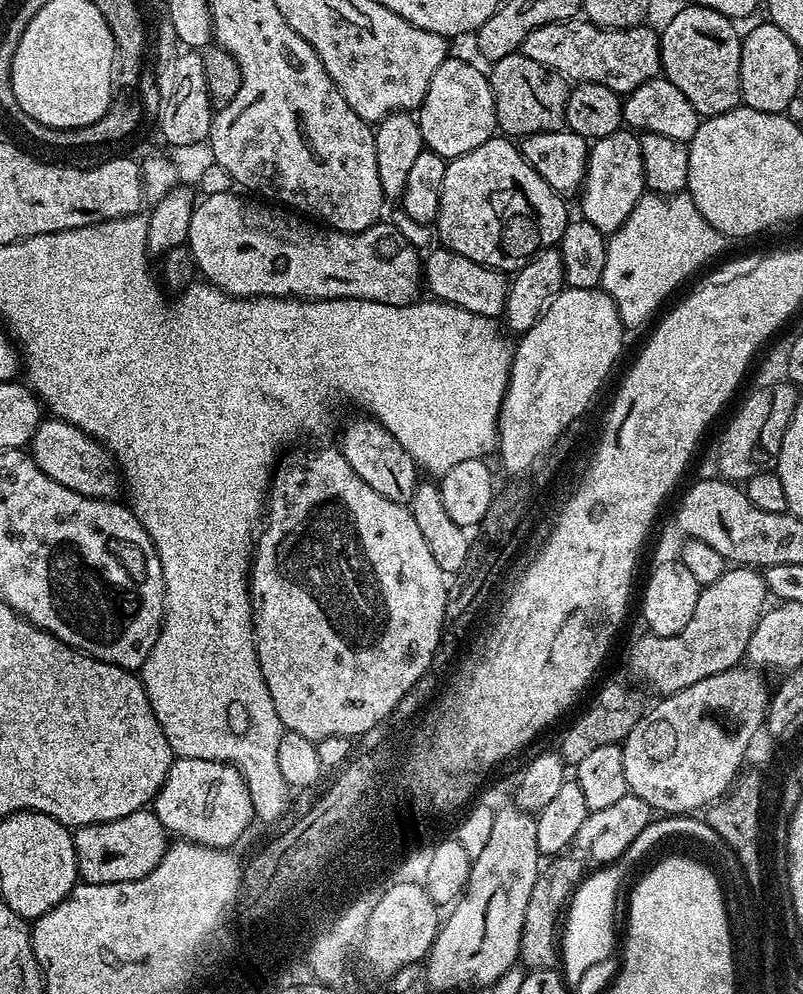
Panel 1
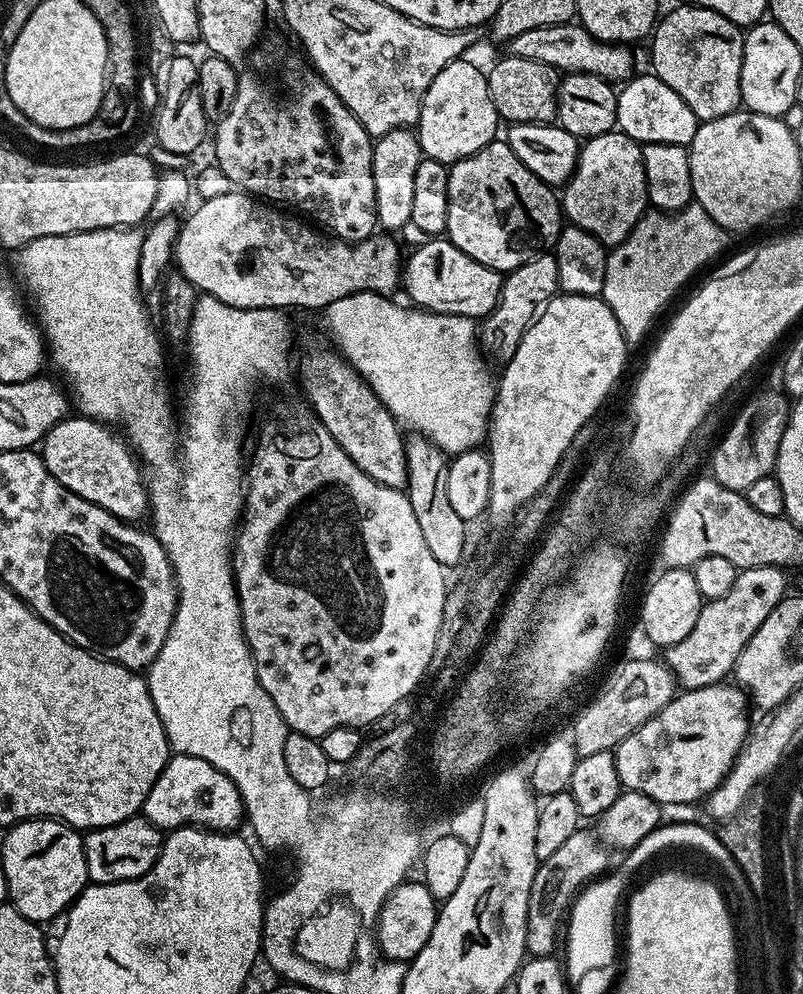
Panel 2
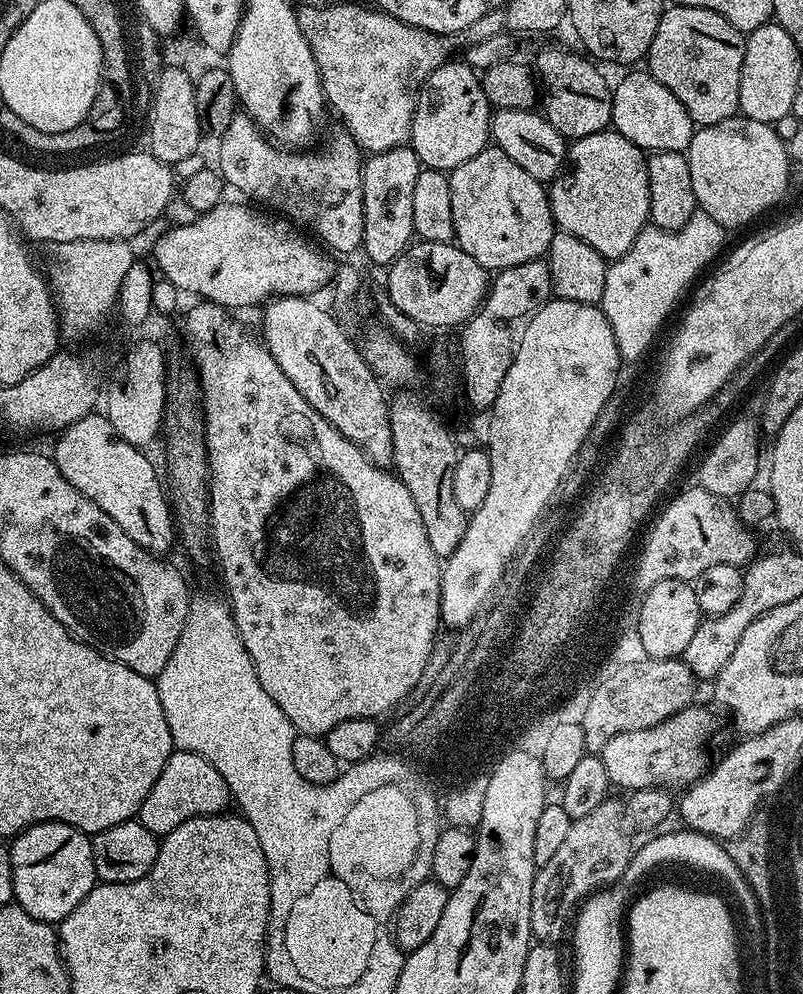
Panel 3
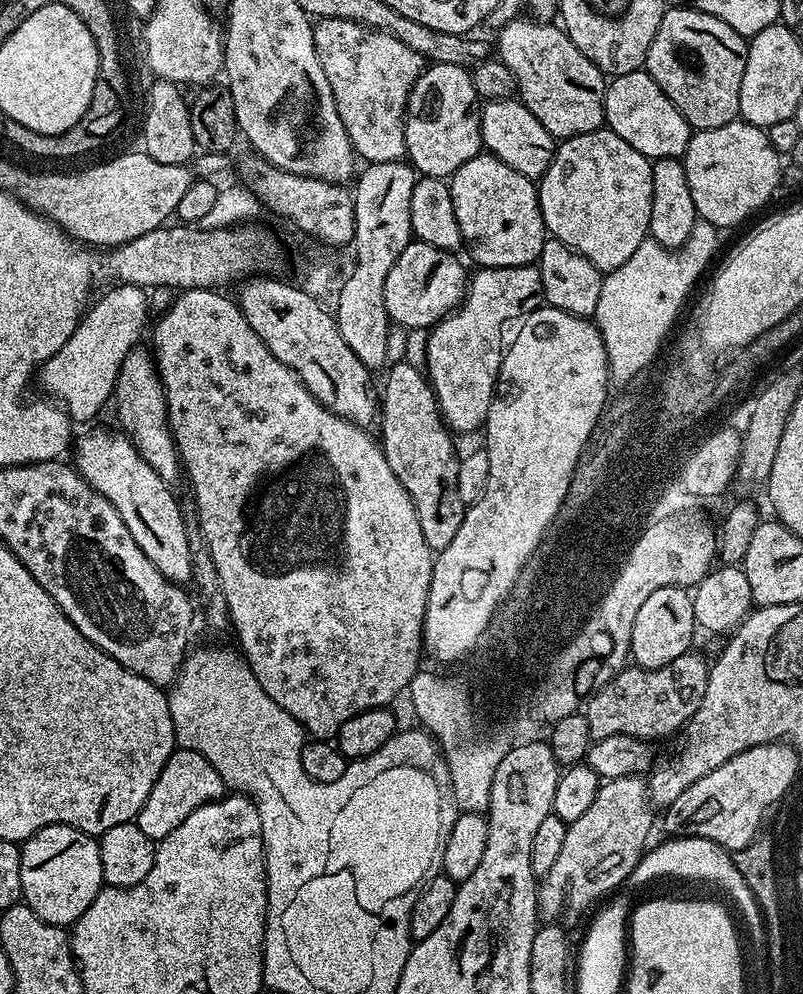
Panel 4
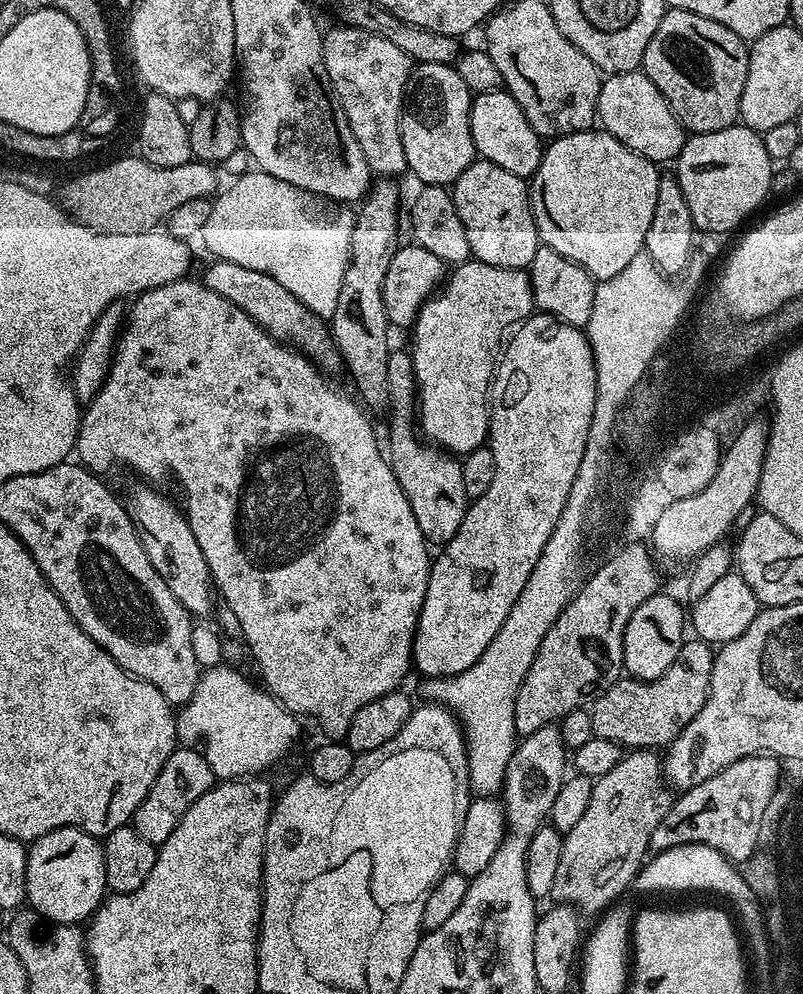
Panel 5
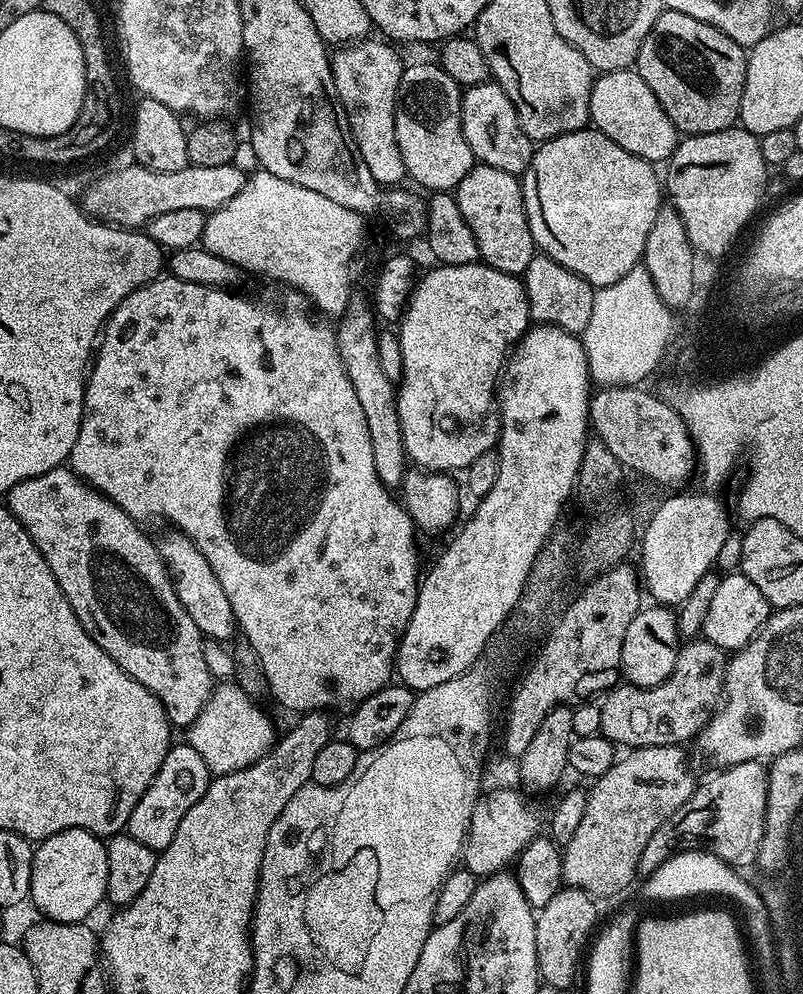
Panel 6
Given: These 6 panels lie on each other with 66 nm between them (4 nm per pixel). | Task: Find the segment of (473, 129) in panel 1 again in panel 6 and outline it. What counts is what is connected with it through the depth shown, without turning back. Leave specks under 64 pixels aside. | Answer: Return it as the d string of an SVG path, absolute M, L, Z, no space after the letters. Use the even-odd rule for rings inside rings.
M439 63L411 64L405 67L400 79L400 89L396 95L396 117L394 118L394 134L398 134L398 150L402 150L402 162L407 179L428 188L429 193L455 190L466 178L466 174L474 167L474 157L470 146L466 146L466 138L462 134L462 114L460 98L462 86L446 74Z

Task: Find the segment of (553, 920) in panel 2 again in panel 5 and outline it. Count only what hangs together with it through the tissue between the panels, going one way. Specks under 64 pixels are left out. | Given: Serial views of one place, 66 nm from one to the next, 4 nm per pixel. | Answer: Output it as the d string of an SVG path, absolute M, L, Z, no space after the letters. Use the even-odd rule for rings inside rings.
M632 750L621 755L614 770L595 777L590 806L586 806L586 811L574 825L574 830L563 833L562 858L558 862L551 899L556 904L569 905L581 913L596 912L595 914L603 913L609 906L617 903L623 897L620 895L628 887L633 887L636 876L649 855L650 838L654 830L658 830L662 818L666 818L671 810L673 799L673 789L664 778L661 757L655 751Z

